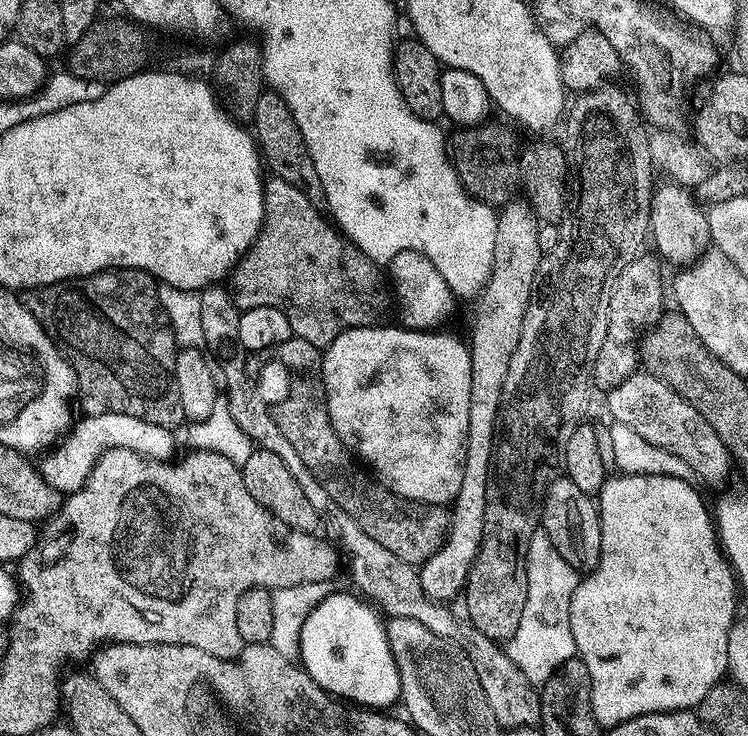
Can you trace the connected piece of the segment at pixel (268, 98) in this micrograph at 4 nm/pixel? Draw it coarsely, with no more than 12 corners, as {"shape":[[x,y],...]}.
{"shape":[[261,91],[250,124],[265,167],[321,205],[293,112]]}

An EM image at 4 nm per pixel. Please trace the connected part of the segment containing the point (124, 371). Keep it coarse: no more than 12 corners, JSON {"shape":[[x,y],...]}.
{"shape":[[137,268],[27,289],[78,402],[176,430],[178,345]]}

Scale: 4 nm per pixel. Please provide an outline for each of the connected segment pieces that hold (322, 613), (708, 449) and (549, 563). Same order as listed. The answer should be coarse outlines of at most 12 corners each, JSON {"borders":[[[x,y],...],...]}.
{"borders":[[[333,592],[300,631],[299,663],[329,696],[400,700],[381,613]],[[637,370],[608,412],[716,484],[722,438],[666,382]],[[542,530],[508,657],[542,686],[577,655],[578,573]]]}

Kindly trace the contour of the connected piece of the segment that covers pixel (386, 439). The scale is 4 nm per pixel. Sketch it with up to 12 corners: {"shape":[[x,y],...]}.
{"shape":[[351,328],[323,349],[332,429],[394,494],[451,505],[469,345]]}

